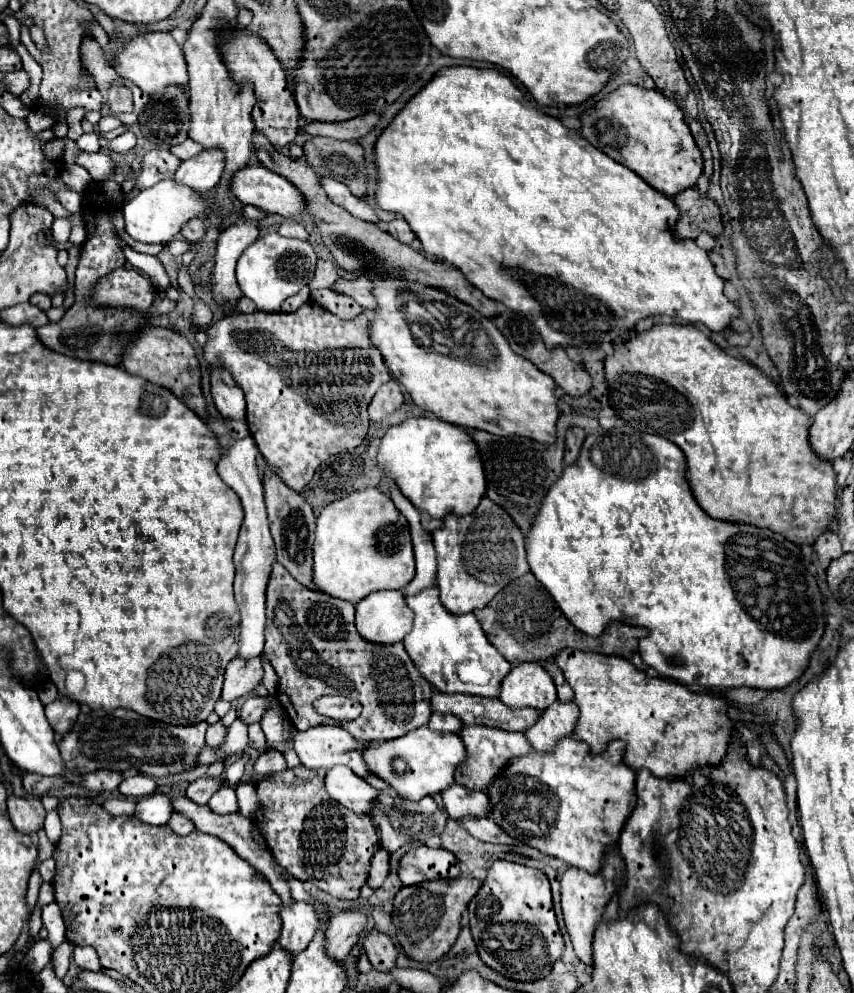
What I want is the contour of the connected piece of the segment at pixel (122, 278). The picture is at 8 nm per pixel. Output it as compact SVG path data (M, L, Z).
M119 268L99 280L95 292L99 306L129 306L147 312L153 304L155 292L145 276L133 268Z

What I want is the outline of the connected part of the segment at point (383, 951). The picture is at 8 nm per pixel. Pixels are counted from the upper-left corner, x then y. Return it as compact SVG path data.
M377 930L369 932L363 938L363 948L365 948L365 954L369 956L369 960L371 960L375 970L391 972L395 968L397 950L395 950L393 940L387 934L381 934Z

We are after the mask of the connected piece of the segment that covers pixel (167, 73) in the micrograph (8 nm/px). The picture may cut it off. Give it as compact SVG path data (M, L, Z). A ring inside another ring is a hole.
M145 32L143 36L131 38L125 46L121 46L113 54L113 68L121 78L131 80L137 84L143 92L159 92L169 84L187 84L187 62L183 58L183 52L179 50L179 44L173 40L167 32Z

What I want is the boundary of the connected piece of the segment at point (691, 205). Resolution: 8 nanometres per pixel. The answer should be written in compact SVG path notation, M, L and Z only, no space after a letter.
M689 188L675 196L675 204L679 204L681 220L675 226L675 234L681 238L697 238L701 232L717 236L723 232L721 210L709 198L703 196L697 188Z

